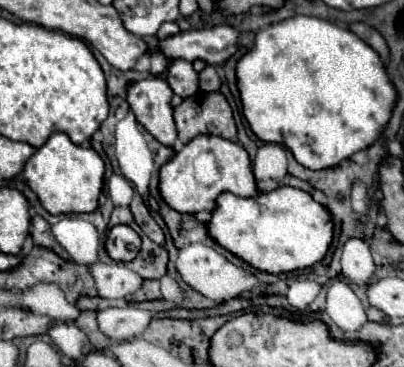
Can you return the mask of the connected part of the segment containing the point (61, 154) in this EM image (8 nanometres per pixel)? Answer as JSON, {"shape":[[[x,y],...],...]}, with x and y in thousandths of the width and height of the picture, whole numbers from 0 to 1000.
{"shape":[[[129,362],[119,384],[59,444],[54,477],[119,580],[223,580],[243,564],[243,537],[252,526],[257,439],[233,406],[183,395],[158,362]]]}

